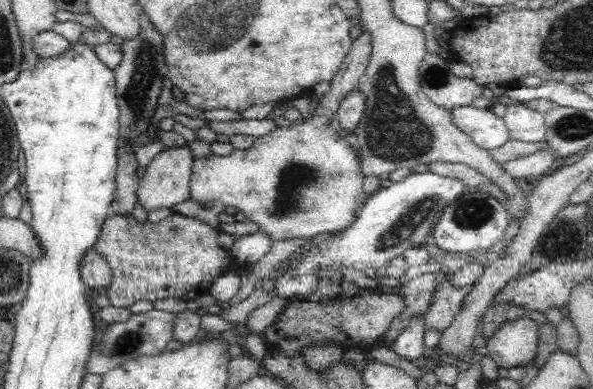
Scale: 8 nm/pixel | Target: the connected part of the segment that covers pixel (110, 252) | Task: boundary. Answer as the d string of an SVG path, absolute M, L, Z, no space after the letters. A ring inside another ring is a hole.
M169 213L157 225L137 223L133 216L108 216L99 227L99 237L91 245L111 268L108 285L101 291L108 294L110 305L129 308L136 301L176 297L185 302L209 292L213 279L235 267L230 249L219 245L222 229L215 229L204 221Z

